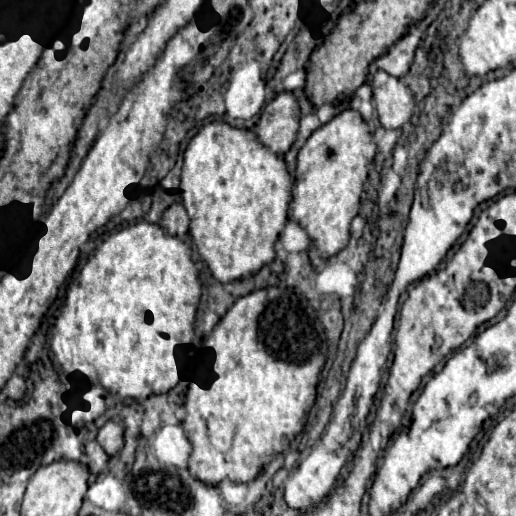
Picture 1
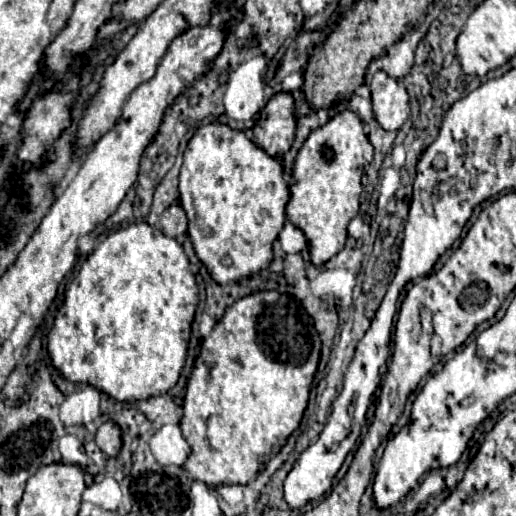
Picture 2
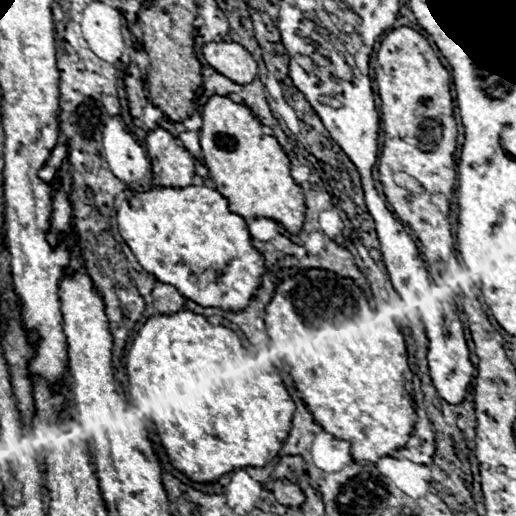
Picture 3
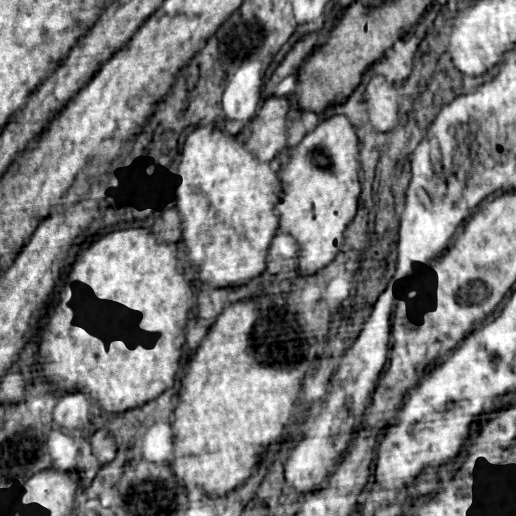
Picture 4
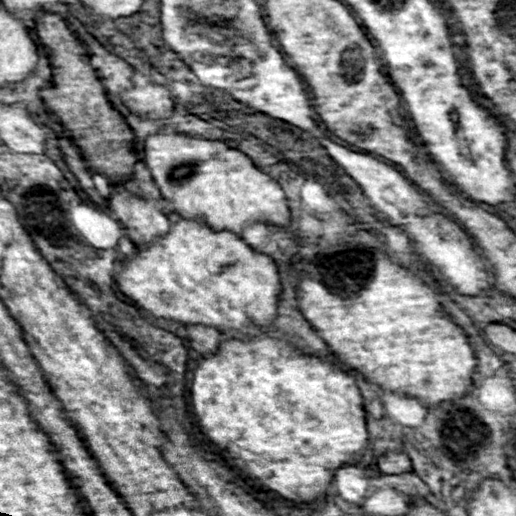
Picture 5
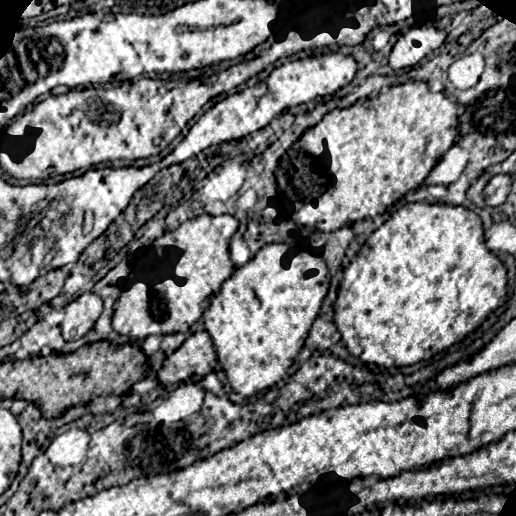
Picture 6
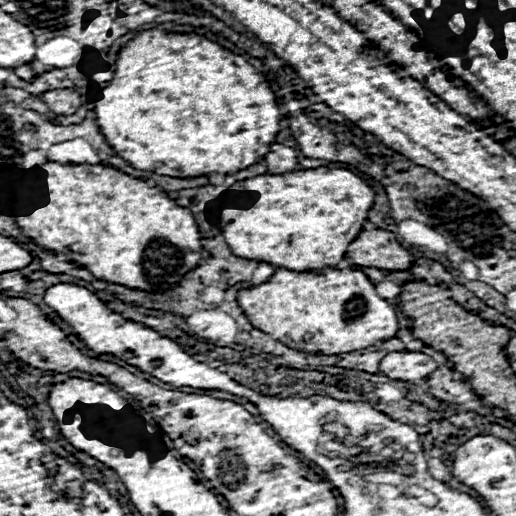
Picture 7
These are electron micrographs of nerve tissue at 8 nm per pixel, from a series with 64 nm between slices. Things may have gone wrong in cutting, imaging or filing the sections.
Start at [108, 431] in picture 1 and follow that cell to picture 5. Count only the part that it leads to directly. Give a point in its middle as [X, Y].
[393, 462]

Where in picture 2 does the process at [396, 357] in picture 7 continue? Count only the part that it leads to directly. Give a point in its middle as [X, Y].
[391, 105]

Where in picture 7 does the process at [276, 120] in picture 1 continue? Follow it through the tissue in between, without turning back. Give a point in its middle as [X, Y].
[373, 248]

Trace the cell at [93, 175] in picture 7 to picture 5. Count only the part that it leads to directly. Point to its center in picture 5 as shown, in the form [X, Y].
[381, 319]

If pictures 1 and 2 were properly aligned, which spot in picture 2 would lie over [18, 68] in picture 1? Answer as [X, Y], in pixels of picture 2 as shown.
[18, 68]

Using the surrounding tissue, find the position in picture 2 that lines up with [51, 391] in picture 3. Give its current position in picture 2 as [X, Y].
[24, 207]

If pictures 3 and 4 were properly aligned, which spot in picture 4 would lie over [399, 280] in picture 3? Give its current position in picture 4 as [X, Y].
[349, 375]

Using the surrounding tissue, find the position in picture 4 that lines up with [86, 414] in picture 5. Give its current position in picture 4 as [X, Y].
[59, 138]

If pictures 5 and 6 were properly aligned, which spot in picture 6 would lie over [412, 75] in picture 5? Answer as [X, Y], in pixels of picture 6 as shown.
[129, 56]

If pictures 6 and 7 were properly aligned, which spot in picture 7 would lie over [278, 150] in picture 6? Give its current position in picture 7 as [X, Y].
[158, 304]

